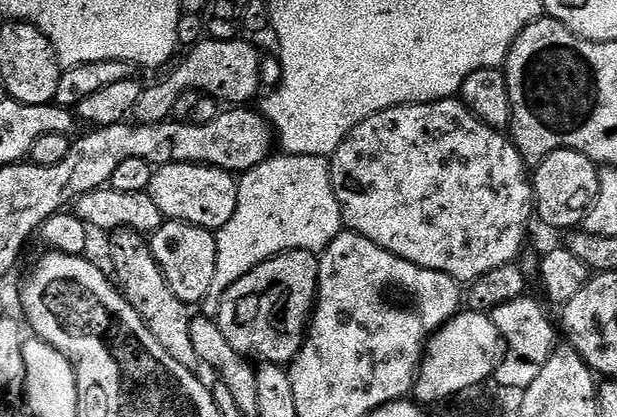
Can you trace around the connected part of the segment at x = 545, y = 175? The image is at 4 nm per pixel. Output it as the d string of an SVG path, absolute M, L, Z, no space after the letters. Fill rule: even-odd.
M558 149L542 158L533 169L533 209L538 220L540 217L551 229L574 230L595 202L599 175L595 162L572 149Z

